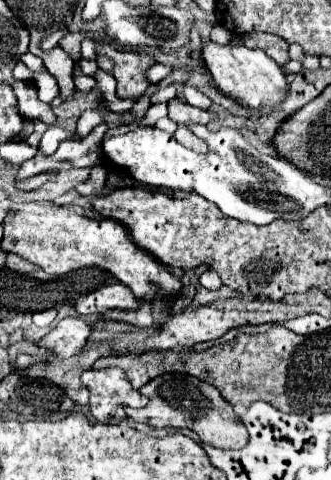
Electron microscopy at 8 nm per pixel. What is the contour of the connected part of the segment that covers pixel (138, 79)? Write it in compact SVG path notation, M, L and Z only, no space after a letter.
M97 43L97 53L105 53L117 61L117 97L139 97L145 93L149 81L145 79L145 69L151 67L155 61L145 53L131 53L131 51L117 51L109 43Z

